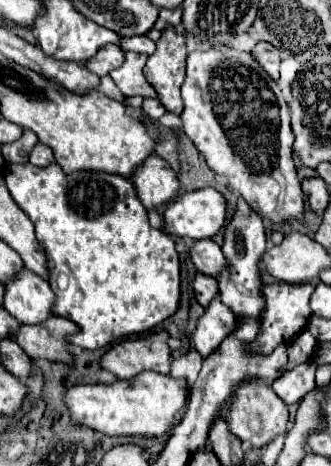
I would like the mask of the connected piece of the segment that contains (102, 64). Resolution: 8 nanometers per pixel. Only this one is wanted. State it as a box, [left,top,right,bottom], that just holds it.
[86,44,124,76]

